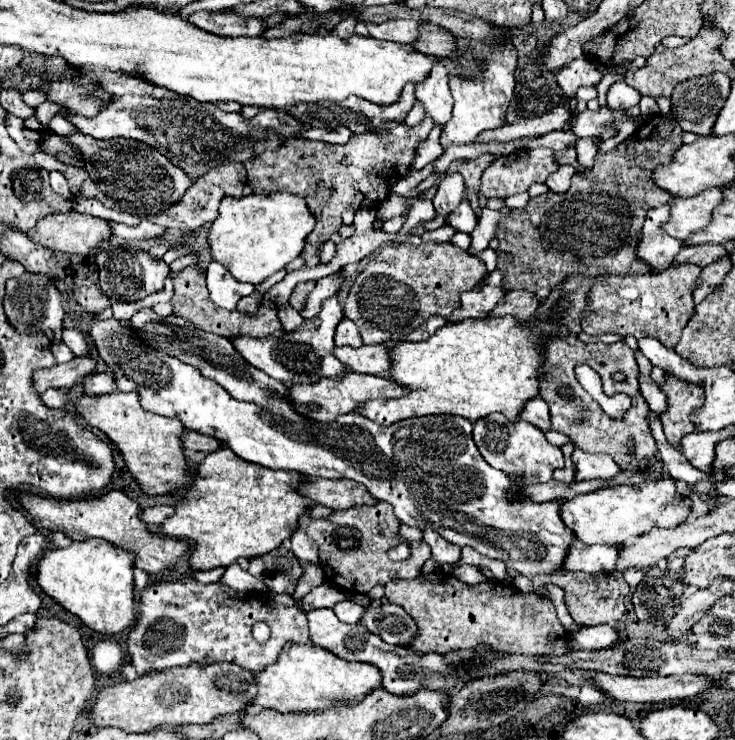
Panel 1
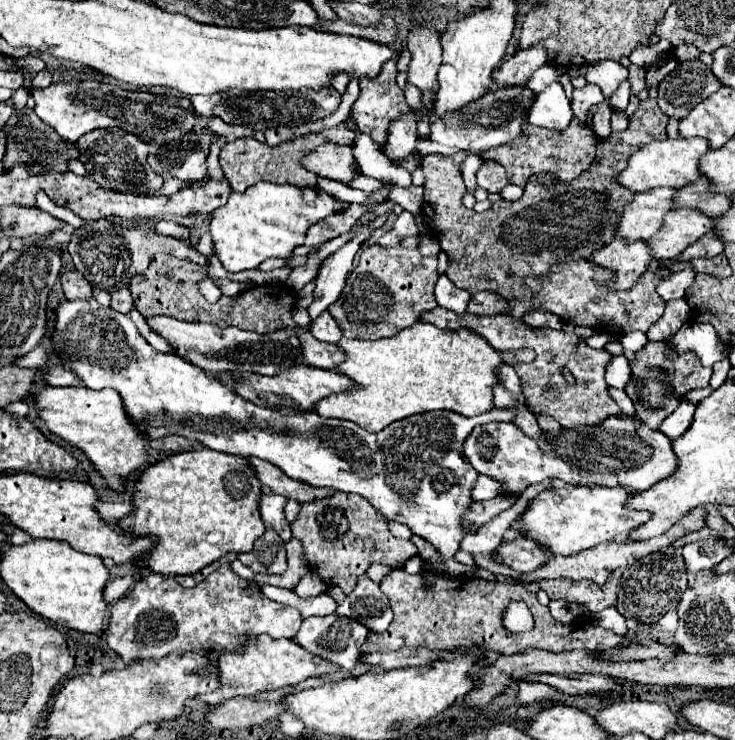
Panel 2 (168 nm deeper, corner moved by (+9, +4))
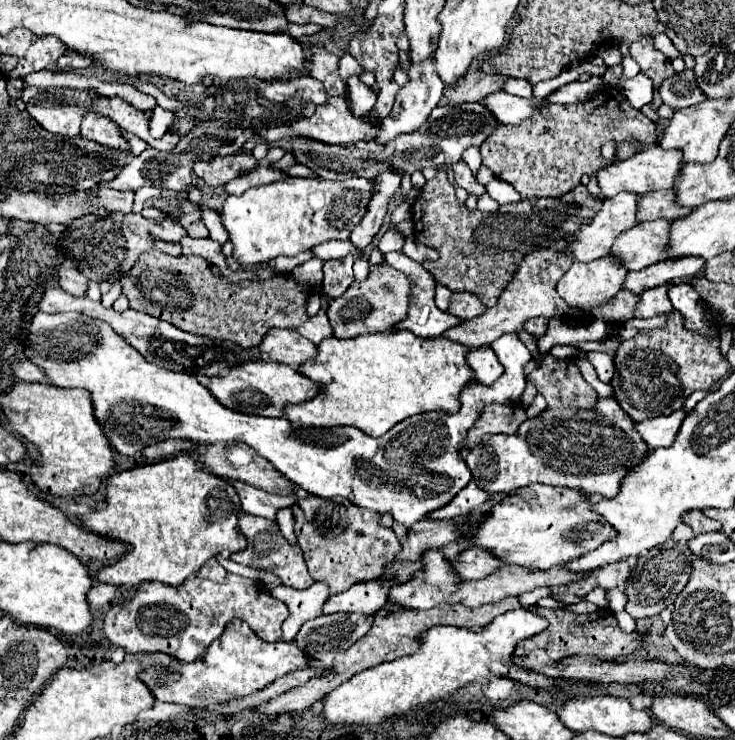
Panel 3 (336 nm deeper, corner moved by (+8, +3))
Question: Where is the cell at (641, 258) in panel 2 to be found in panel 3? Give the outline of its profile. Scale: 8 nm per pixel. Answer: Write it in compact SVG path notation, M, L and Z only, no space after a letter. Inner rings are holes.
M602 257L602 259L596 259L596 261L584 263L584 265L572 263L572 267L562 275L560 283L556 285L556 291L566 301L566 305L570 309L578 309L578 311L588 313L596 307L602 307L604 301L610 301L622 289L626 273L628 271L624 267L620 267L620 263L612 257Z

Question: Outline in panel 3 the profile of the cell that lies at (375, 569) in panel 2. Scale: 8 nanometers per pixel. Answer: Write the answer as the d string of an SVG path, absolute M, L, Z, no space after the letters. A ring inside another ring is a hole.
M422 519L408 527L408 539L400 541L402 551L396 555L396 561L418 561L424 551L430 547L442 547L450 541L456 541L456 529L452 529L452 521L456 519L446 519L446 521L428 521Z

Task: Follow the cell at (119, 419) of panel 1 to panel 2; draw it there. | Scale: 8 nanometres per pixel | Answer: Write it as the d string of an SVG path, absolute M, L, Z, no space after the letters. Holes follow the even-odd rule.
M47 386L37 396L39 416L45 420L47 430L59 438L71 442L75 448L83 450L93 462L95 470L107 480L109 488L121 492L129 476L141 474L145 470L145 458L149 456L145 442L145 432L129 418L125 404L117 390L91 390L85 386L77 388L53 388Z

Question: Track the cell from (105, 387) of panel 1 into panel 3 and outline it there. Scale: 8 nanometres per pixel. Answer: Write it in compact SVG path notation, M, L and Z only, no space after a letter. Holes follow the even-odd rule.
M20 359L20 361L14 361L10 365L12 373L16 379L20 381L32 381L32 383L48 383L48 379L44 377L44 373L40 373L40 369L36 369L36 365L32 365L30 361L26 359Z

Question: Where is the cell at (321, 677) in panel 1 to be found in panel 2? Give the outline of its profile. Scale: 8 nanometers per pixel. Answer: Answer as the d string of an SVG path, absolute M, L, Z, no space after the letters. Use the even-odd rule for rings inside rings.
M263 634L255 640L249 640L243 654L225 652L225 656L219 656L219 674L223 680L223 690L213 692L211 696L201 696L201 698L209 700L211 704L219 704L221 700L227 700L227 698L249 696L261 690L279 690L285 686L297 686L299 682L305 682L307 678L335 674L335 672L337 672L335 666L311 654L303 646L299 646L295 640L289 640L289 638L275 640Z

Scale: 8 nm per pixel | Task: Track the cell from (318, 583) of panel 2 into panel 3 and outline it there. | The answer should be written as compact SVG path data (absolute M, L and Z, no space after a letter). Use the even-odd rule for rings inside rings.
M240 511L238 513L238 529L246 537L246 549L238 551L238 553L232 553L230 555L232 561L236 561L240 565L250 565L250 567L256 567L256 569L274 571L282 579L284 585L294 587L294 589L306 589L306 587L314 583L312 577L306 571L306 563L302 559L300 547L290 545L284 539L284 535L280 533L280 529L278 529L278 525L274 521L268 521L264 517L254 517L254 515L248 515L246 511Z

